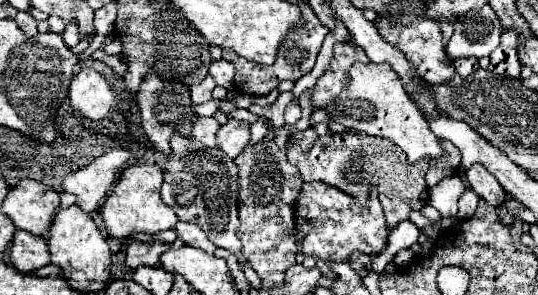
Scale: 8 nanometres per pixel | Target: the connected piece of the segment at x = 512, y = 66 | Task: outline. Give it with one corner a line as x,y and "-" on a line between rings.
506,31
502,33
502,41
500,45
494,49
494,53
490,55
490,71
504,75
504,77
520,77
520,61
518,61
518,53
516,53
516,43
518,43
518,35
514,31

